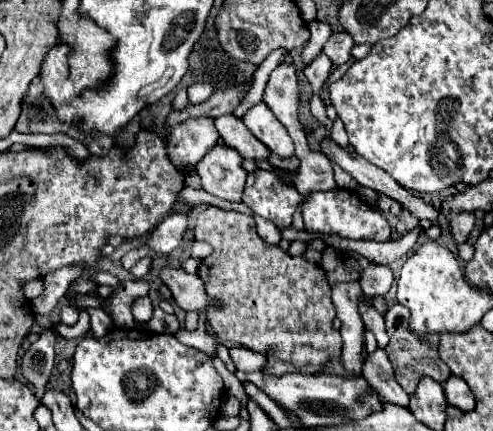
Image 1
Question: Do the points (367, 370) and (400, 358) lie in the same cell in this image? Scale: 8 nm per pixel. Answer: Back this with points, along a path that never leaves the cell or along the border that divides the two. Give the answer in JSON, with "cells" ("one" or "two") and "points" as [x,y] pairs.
{"cells":"two","points":[[385,350],[388,354],[388,359],[390,360],[392,367],[394,368],[396,381],[402,386],[402,389],[404,389],[404,391],[409,396]]}

